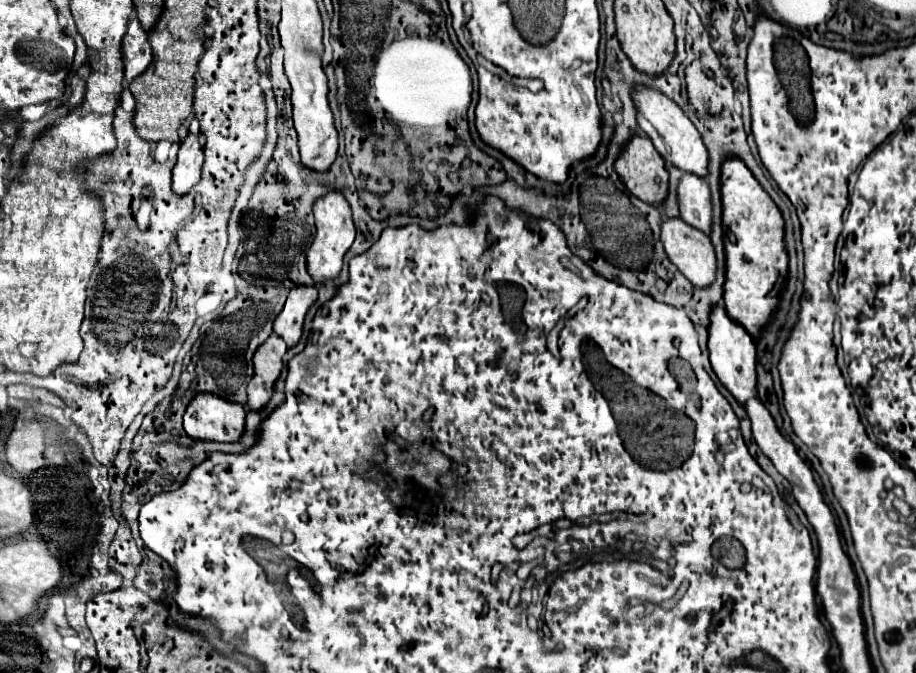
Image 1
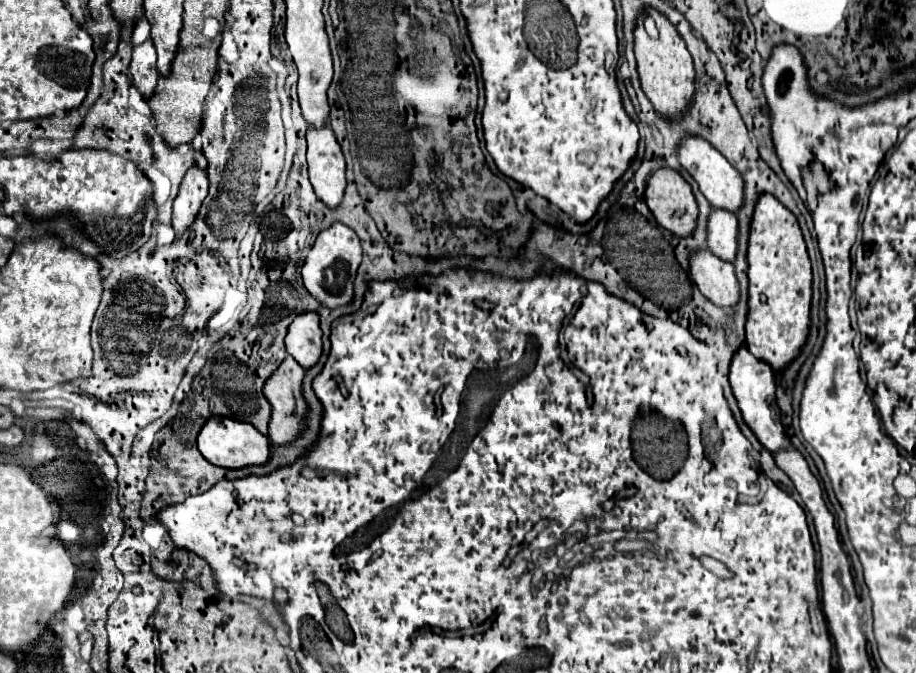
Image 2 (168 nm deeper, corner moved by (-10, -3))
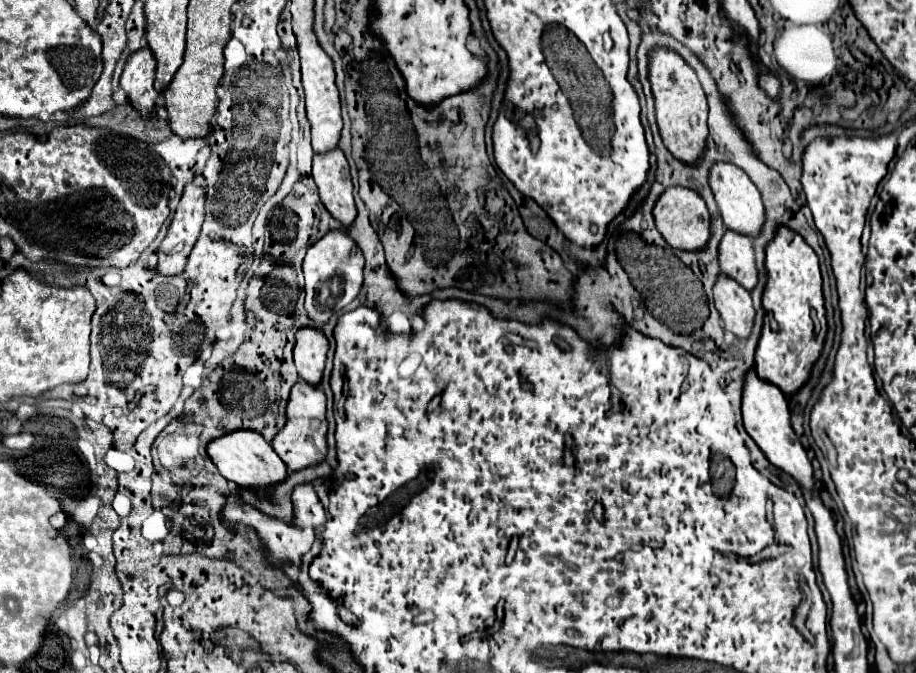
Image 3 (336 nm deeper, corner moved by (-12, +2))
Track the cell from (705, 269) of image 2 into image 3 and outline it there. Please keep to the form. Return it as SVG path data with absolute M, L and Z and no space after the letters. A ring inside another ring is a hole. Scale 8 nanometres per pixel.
M720 273L714 283L714 303L724 321L724 327L736 337L748 337L754 323L754 307L750 291L726 273Z

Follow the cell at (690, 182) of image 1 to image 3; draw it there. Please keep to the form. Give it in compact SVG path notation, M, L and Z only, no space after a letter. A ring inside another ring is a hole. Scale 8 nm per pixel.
M726 229L720 245L718 245L718 261L722 273L728 273L732 279L740 281L748 291L758 281L758 271L754 265L754 249L752 239L744 233L734 233Z

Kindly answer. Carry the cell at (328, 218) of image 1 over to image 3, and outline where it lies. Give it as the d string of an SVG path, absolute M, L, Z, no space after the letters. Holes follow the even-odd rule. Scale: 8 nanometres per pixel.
M328 231L320 241L316 241L306 257L304 257L304 277L306 277L306 311L308 317L316 325L324 325L334 313L344 309L360 291L362 287L362 269L364 269L364 257L356 241L340 231Z

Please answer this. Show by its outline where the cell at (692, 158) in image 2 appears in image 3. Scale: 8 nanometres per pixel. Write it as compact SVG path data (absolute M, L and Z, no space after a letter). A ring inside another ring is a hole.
M718 161L718 163L714 163L712 169L710 169L708 183L710 183L710 187L712 187L716 205L718 205L720 213L722 213L724 225L726 225L728 229L738 231L738 233L756 237L758 231L760 231L760 225L764 223L764 205L762 205L762 199L760 199L760 191L758 191L756 185L750 181L750 177L748 177L740 167L732 165L732 163Z

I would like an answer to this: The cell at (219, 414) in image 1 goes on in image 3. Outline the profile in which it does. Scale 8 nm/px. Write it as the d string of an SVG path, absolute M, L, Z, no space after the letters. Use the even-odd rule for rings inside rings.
M236 429L222 437L216 437L206 447L208 457L218 467L218 471L228 479L242 487L254 487L254 489L268 489L272 483L284 481L288 467L284 461L276 455L276 451L266 443L266 439L250 429Z

